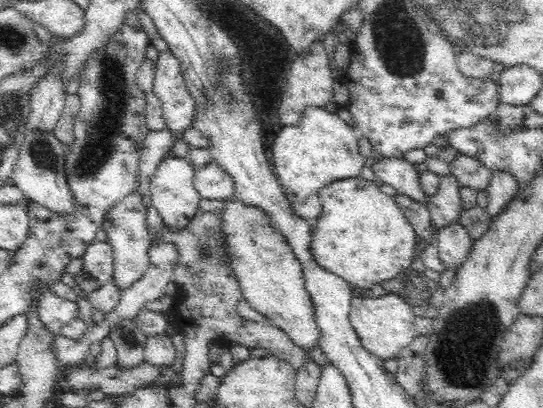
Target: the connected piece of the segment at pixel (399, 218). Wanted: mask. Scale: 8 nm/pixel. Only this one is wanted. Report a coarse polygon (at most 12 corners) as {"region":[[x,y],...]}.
{"region":[[361,176],[319,190],[309,248],[367,289],[412,266],[416,232]]}

